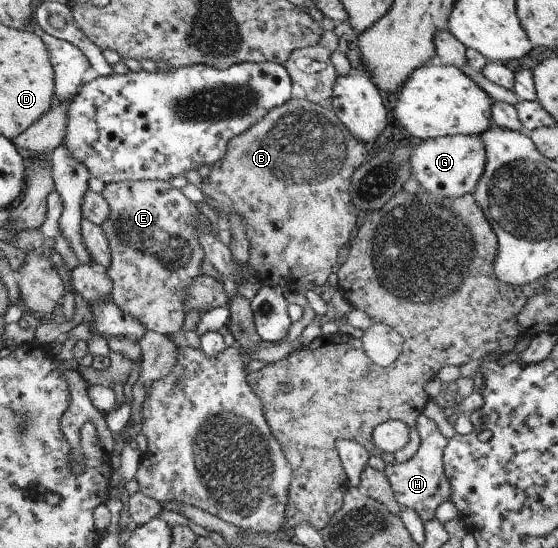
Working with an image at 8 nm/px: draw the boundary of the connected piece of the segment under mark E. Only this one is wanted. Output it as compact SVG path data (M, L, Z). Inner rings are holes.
M163 180L111 182L105 184L100 194L109 205L109 217L100 228L108 239L111 252L111 267L105 273L112 281L112 300L123 313L135 317L135 321L141 321L147 332L151 330L169 336L181 331L186 315L187 289L202 274L204 259L193 223L206 217L180 189Z

